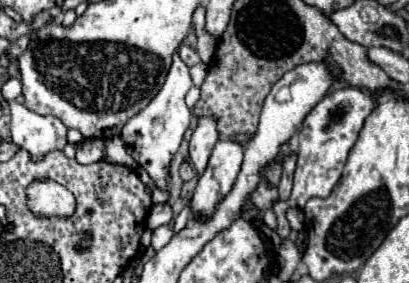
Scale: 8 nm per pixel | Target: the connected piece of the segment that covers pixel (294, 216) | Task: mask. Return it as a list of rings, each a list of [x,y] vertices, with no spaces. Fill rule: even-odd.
[[[291,208],[291,210],[287,210],[287,220],[289,220],[291,228],[299,232],[299,230],[303,228],[303,222],[305,222],[303,210],[299,210],[299,208]]]

